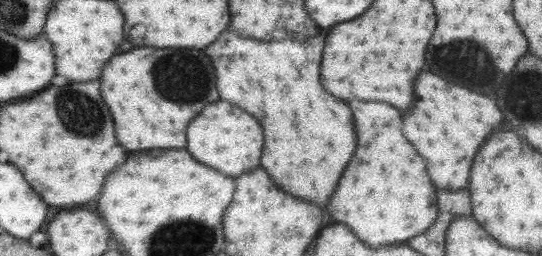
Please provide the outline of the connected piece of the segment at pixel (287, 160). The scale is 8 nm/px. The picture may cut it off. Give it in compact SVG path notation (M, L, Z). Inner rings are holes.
M327 30L305 42L259 42L255 38L245 40L243 36L235 36L237 40L233 40L235 44L231 48L231 32L223 32L211 48L205 48L207 56L215 60L215 68L219 68L219 92L223 92L223 100L247 108L251 116L259 116L259 120L267 124L263 168L275 176L279 188L323 208L337 186L339 174L355 152L355 130L349 106L325 92L319 82L325 36Z

